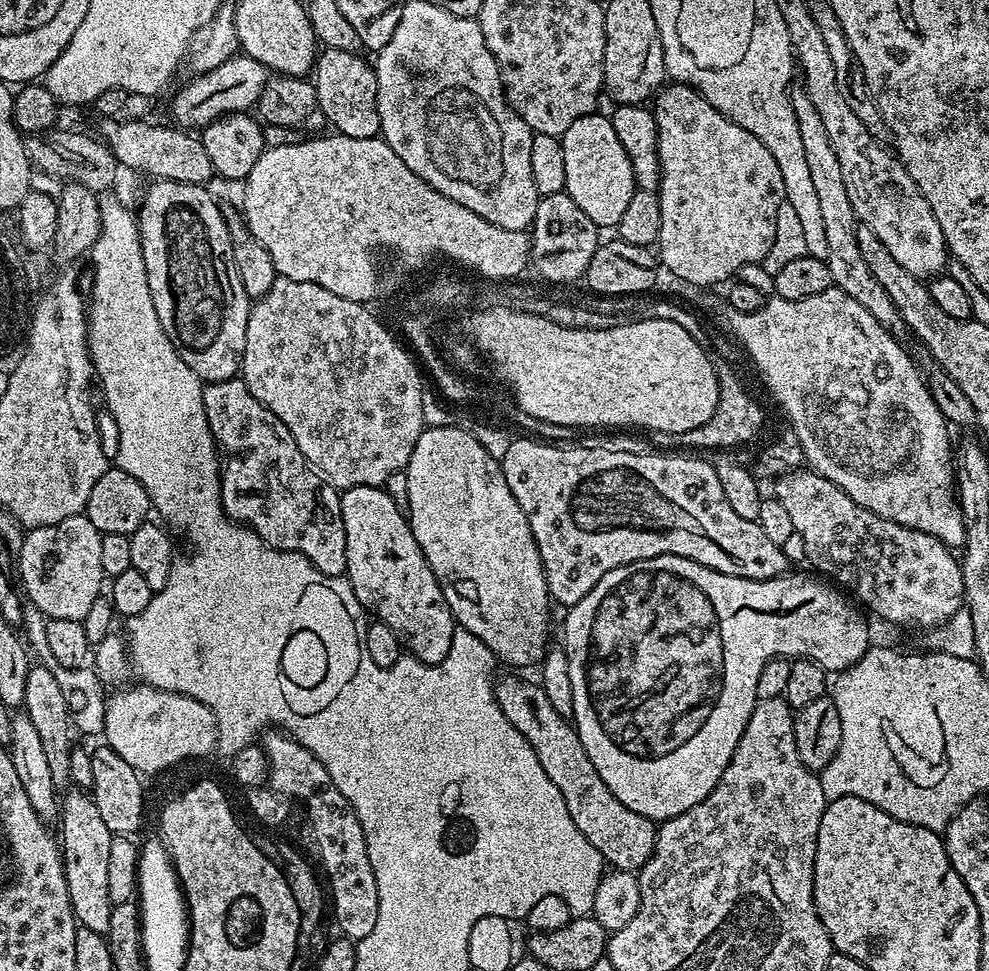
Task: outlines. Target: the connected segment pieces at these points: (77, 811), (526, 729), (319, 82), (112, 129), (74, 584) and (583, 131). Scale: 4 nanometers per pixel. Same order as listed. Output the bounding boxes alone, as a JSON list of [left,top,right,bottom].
[[58,790,112,932],[495,674,657,873],[314,48,380,138],[103,118,215,185],[18,514,106,620],[560,115,638,230]]

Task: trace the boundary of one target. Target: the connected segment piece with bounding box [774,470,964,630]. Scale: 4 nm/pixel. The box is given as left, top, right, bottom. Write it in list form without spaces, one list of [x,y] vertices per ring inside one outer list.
[[[789,470],[784,475],[775,477],[774,484],[774,499],[782,502],[782,507],[790,513],[790,522],[794,522],[794,530],[802,534],[802,542],[806,542],[807,563],[812,563],[821,577],[845,589],[848,587],[847,591],[869,613],[872,611],[874,615],[881,616],[888,624],[931,630],[937,625],[945,624],[964,604],[960,561],[953,549],[937,536],[922,534],[922,530],[898,526],[898,522],[890,522],[886,518],[878,518],[878,514],[870,514],[870,510],[858,506],[858,502],[854,502],[850,494],[834,486],[834,482],[811,470]]]

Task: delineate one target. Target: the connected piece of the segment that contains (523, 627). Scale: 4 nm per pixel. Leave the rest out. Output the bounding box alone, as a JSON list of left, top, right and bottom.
[406,427,550,670]

